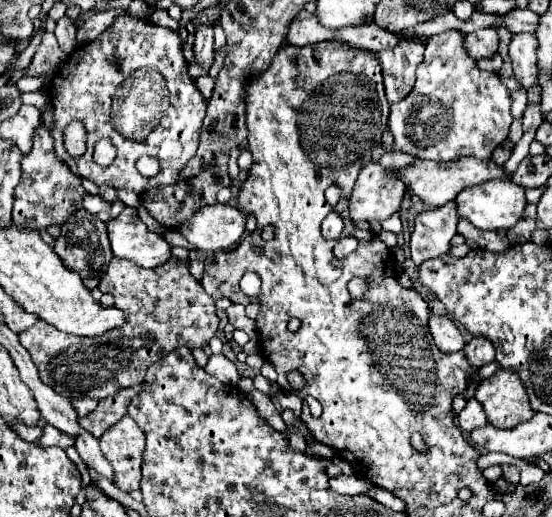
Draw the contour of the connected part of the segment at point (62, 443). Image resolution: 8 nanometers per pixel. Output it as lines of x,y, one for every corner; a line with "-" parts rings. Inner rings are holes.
45,426
43,434
39,440
35,440
37,446
59,446
59,448
67,448
73,444
73,438
69,438
65,432
53,428
53,426

